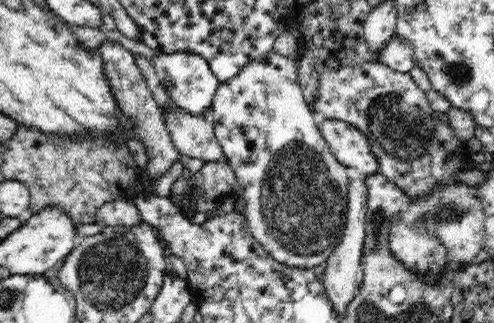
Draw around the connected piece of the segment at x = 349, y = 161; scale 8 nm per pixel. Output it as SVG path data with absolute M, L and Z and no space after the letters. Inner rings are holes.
M327 119L318 128L337 162L340 162L347 167L353 166L353 168L357 168L359 172L366 175L372 175L373 173L378 172L378 164L373 153L370 151L367 138L359 132L358 129L355 129L355 127L348 124L348 122L337 119Z

